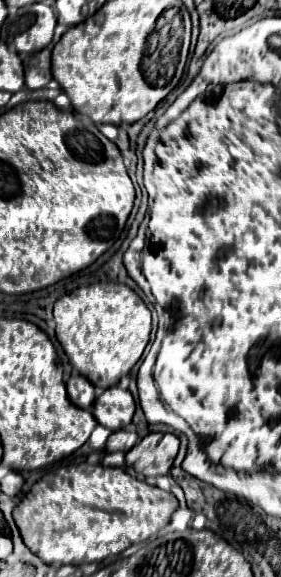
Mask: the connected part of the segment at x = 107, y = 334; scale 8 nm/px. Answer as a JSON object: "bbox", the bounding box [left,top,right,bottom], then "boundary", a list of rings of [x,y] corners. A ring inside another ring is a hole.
{"bbox":[55,283,151,389],"boundary":[[[93,283],[80,286],[63,295],[55,303],[57,341],[61,343],[69,363],[89,379],[95,387],[109,389],[119,383],[123,375],[143,355],[151,333],[151,311],[143,299],[123,283]]]}

